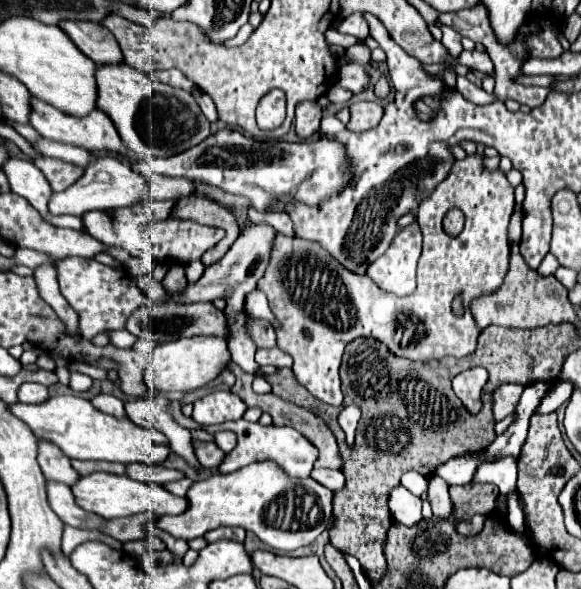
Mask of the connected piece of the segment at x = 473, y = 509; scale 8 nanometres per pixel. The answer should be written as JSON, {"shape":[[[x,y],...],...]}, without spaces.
{"shape":[[[473,483],[473,487],[471,485],[449,487],[449,493],[457,507],[457,517],[469,519],[473,513],[487,515],[495,503],[495,497],[499,495],[499,489],[493,483]]]}

